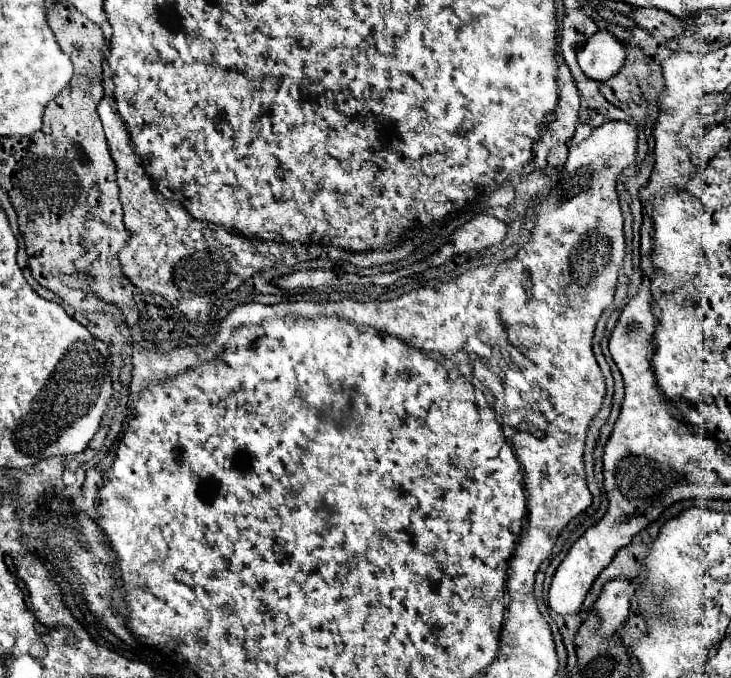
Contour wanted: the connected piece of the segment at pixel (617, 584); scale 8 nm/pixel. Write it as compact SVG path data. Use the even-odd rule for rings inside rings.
M613 579L605 583L599 599L595 601L595 611L601 615L601 635L609 637L627 619L635 583L637 579Z

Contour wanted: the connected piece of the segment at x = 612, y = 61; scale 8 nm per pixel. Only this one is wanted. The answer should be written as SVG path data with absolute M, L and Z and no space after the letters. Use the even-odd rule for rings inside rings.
M607 29L597 31L591 39L587 39L585 47L577 53L579 67L589 79L611 79L627 59L625 43L619 41Z

